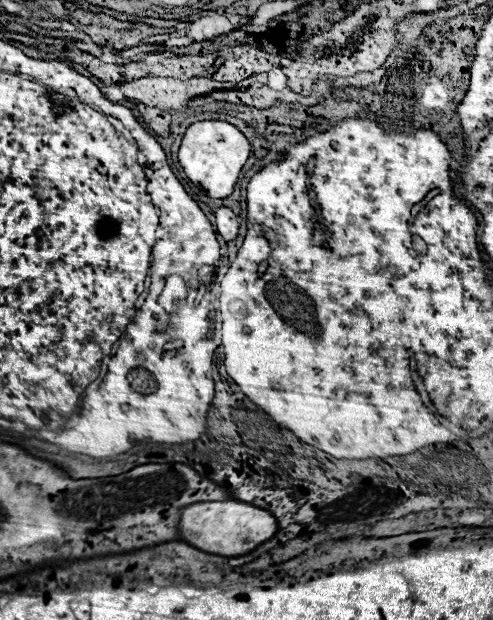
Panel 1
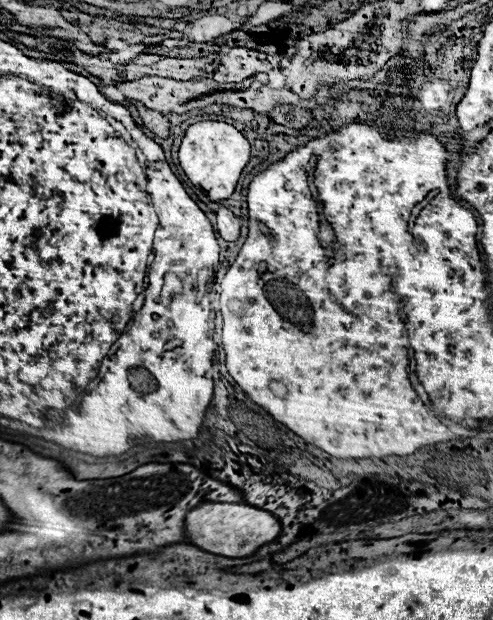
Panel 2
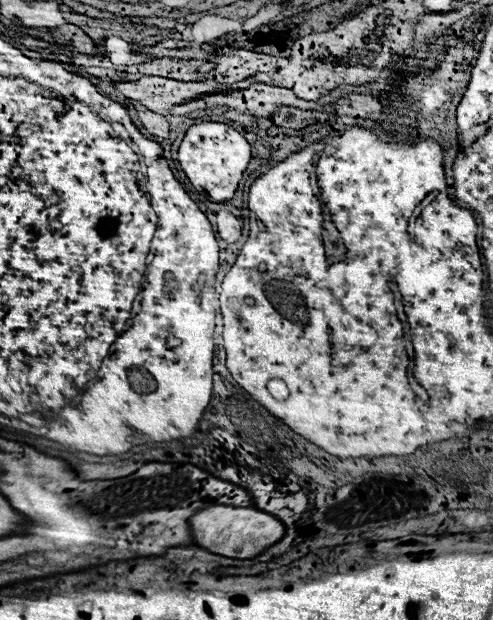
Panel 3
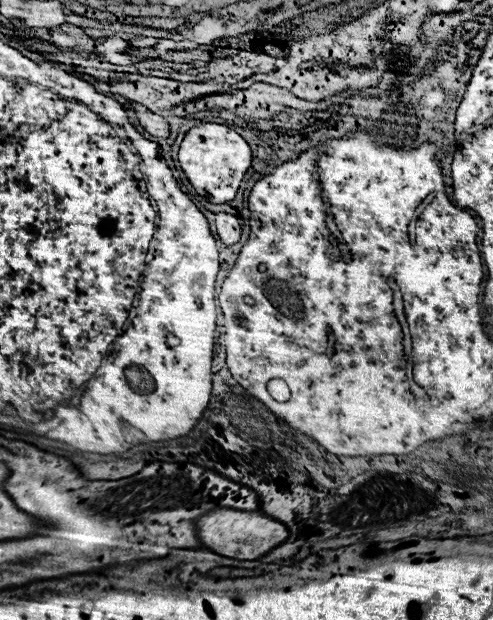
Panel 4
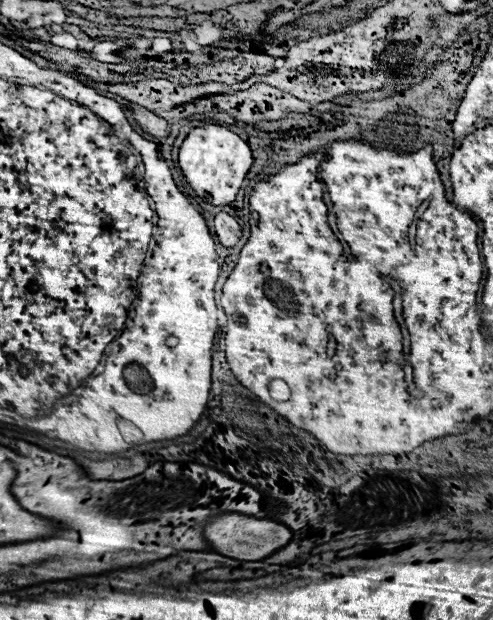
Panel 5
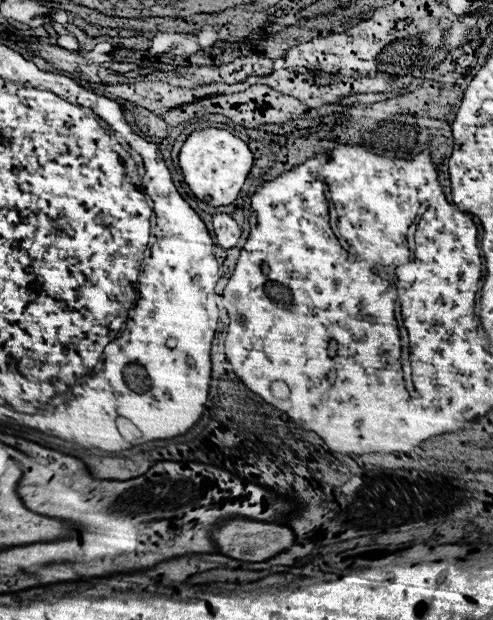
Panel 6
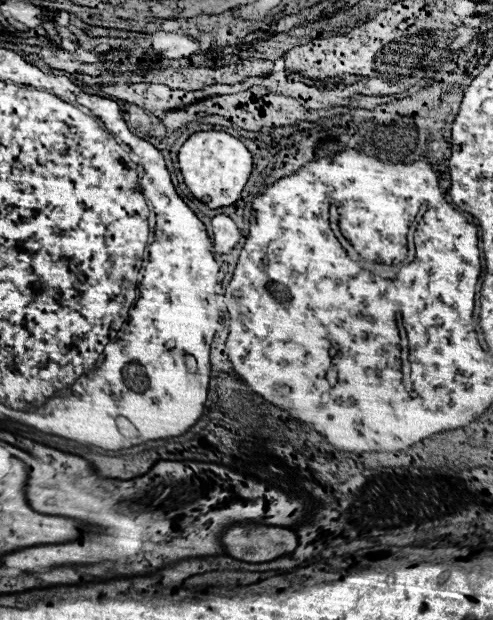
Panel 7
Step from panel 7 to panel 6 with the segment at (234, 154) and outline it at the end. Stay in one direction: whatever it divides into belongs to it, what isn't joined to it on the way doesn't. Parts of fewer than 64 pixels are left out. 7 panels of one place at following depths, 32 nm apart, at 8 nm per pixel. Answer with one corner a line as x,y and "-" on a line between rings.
222,128
194,130
180,148
180,168
186,184
196,198
210,206
228,206
238,198
240,188
252,168
252,160
254,158
248,146
238,136

